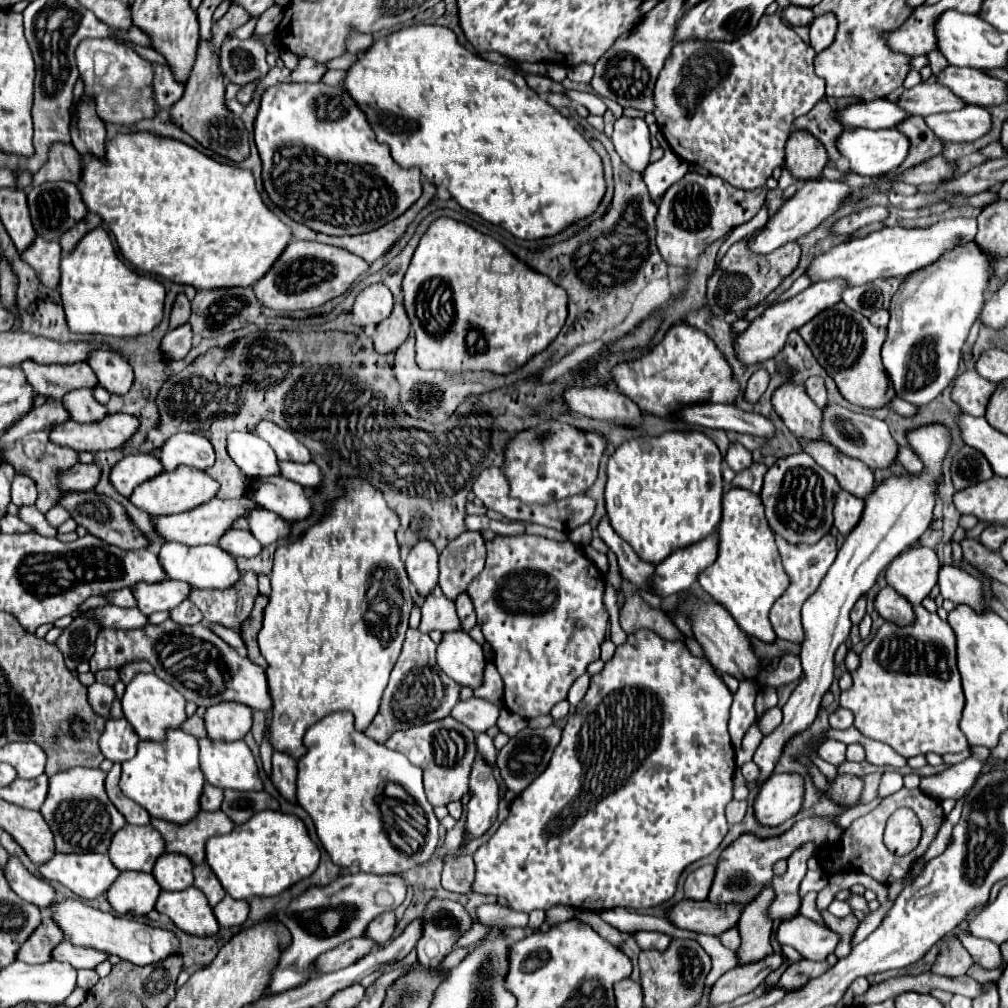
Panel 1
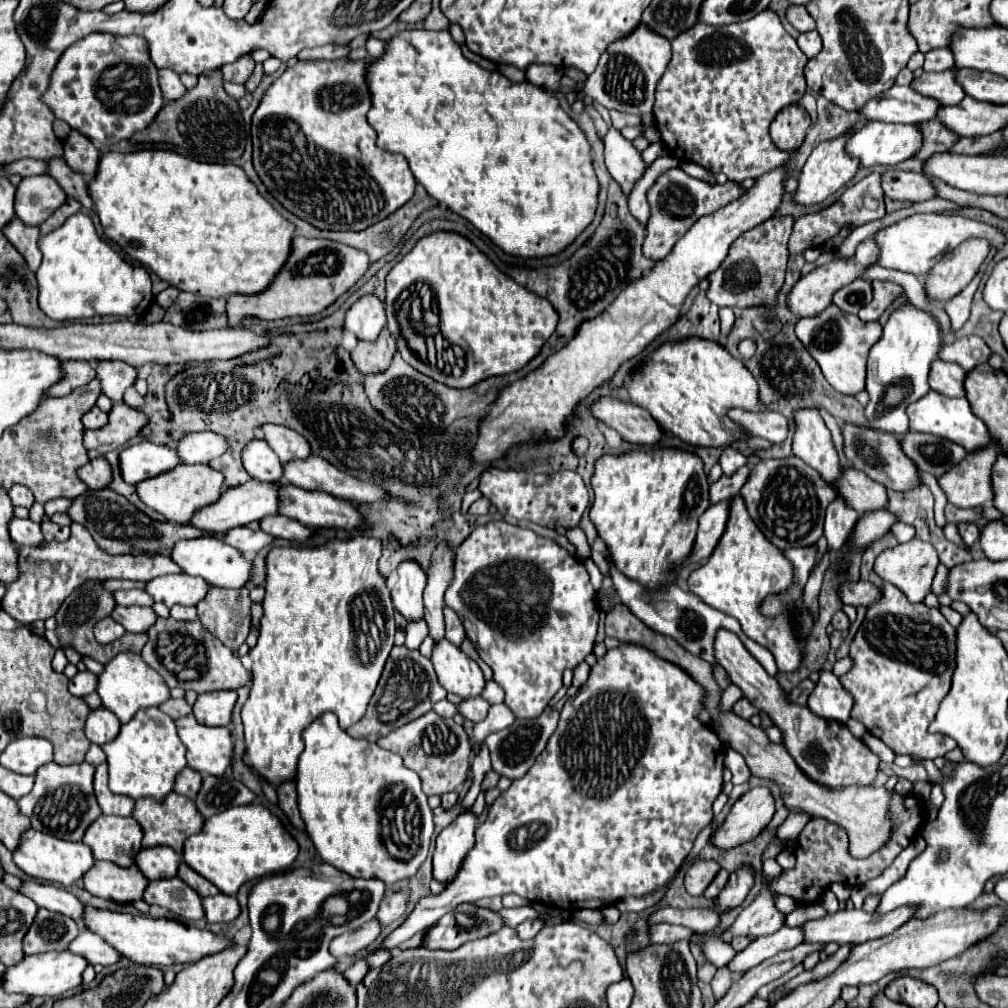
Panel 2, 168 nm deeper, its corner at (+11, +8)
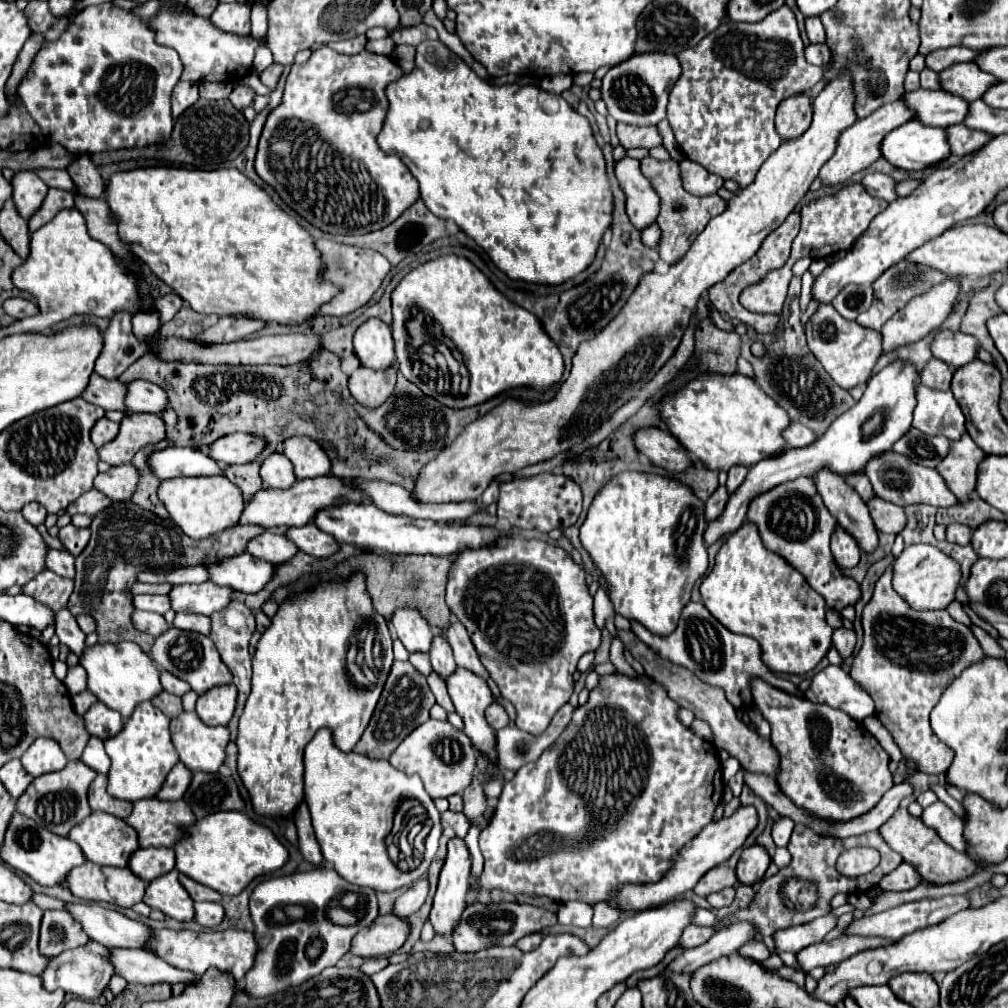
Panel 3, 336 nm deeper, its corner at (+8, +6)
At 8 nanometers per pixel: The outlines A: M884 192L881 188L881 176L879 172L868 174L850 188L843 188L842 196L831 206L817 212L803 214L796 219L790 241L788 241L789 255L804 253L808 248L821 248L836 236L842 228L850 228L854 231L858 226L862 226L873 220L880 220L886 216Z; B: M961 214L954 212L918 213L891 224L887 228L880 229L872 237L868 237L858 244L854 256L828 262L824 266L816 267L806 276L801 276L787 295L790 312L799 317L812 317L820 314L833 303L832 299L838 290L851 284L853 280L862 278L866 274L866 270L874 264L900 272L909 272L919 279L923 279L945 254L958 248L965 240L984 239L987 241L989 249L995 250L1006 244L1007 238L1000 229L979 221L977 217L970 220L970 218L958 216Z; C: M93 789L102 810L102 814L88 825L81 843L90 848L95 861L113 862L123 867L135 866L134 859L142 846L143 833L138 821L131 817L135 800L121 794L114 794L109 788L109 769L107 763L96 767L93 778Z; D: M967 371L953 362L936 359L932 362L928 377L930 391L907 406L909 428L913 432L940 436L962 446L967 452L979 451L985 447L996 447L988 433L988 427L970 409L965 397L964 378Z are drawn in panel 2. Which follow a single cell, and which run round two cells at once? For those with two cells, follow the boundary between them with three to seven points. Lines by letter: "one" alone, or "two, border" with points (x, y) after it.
A: one
B: two, border (872, 236), (879, 247), (879, 263)
C: two, border (102, 814), (116, 815), (130, 817)
D: two, border (930, 389), (934, 389), (944, 395), (964, 397)

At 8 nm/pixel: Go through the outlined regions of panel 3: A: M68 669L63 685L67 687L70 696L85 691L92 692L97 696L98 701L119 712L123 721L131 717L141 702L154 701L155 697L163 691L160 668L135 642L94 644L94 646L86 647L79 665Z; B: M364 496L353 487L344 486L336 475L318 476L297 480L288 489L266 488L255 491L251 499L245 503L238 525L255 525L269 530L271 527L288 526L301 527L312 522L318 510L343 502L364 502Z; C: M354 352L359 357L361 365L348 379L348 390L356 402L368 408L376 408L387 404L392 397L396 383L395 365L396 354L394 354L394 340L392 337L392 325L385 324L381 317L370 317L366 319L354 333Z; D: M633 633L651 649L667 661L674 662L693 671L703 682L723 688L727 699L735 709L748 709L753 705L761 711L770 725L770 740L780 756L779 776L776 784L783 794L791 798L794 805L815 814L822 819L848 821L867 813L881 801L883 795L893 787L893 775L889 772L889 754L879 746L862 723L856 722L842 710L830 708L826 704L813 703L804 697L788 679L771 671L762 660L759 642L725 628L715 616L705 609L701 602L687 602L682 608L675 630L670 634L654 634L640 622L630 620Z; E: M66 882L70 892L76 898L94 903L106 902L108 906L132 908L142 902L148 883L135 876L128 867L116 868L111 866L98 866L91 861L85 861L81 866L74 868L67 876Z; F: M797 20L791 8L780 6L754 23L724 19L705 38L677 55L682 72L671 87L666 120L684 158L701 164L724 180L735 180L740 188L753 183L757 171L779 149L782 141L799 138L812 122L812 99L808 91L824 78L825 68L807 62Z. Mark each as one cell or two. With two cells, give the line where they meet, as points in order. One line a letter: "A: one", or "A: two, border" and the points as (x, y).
A: two, border (80, 662), (80, 665), (86, 672), (86, 687), (88, 690)
B: one
C: two, border (361, 364), (373, 369), (394, 364)
D: two, border (803, 697), (770, 685), (762, 677), (754, 676), (749, 681), (749, 690), (753, 703)
E: one
F: two, border (807, 93), (801, 92), (790, 95), (776, 108), (774, 125), (781, 141)

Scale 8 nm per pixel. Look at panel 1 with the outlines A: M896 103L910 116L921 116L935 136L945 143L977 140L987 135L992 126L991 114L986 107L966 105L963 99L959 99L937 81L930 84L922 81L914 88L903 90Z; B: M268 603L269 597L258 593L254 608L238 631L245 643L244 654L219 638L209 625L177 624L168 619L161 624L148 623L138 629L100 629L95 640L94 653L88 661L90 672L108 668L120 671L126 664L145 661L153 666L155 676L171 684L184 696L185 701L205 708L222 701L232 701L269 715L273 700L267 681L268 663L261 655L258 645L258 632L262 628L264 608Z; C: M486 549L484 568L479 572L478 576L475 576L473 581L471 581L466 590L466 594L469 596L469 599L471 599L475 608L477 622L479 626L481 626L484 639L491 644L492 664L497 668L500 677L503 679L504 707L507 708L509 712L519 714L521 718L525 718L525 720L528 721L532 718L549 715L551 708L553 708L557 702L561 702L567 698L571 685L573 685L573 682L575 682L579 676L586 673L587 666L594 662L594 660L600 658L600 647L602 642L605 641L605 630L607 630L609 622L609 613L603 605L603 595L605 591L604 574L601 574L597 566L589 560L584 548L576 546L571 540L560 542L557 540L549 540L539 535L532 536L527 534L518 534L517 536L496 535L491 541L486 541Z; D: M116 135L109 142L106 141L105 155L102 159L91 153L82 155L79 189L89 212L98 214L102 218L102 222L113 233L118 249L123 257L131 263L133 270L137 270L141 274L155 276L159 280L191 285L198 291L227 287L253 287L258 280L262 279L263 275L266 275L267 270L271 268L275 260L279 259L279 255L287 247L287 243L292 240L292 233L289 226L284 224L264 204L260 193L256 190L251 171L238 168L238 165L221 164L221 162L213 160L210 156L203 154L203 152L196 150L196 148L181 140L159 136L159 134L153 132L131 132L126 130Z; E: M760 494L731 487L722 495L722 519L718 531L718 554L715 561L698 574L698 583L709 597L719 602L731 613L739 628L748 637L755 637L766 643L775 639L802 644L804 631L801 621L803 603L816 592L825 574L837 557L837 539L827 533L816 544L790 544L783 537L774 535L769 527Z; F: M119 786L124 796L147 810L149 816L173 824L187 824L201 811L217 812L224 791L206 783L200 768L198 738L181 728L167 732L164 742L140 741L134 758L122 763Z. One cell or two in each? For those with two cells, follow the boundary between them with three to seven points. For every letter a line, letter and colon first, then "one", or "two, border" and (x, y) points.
A: two, border (965, 104), (959, 109), (930, 113), (923, 118)
B: two, border (244, 653), (254, 663), (265, 669)
C: one
D: one
E: two, border (774, 535), (781, 565), (788, 579), (788, 586), (774, 602), (768, 613), (776, 638)
F: two, border (205, 782), (199, 796), (201, 810)

